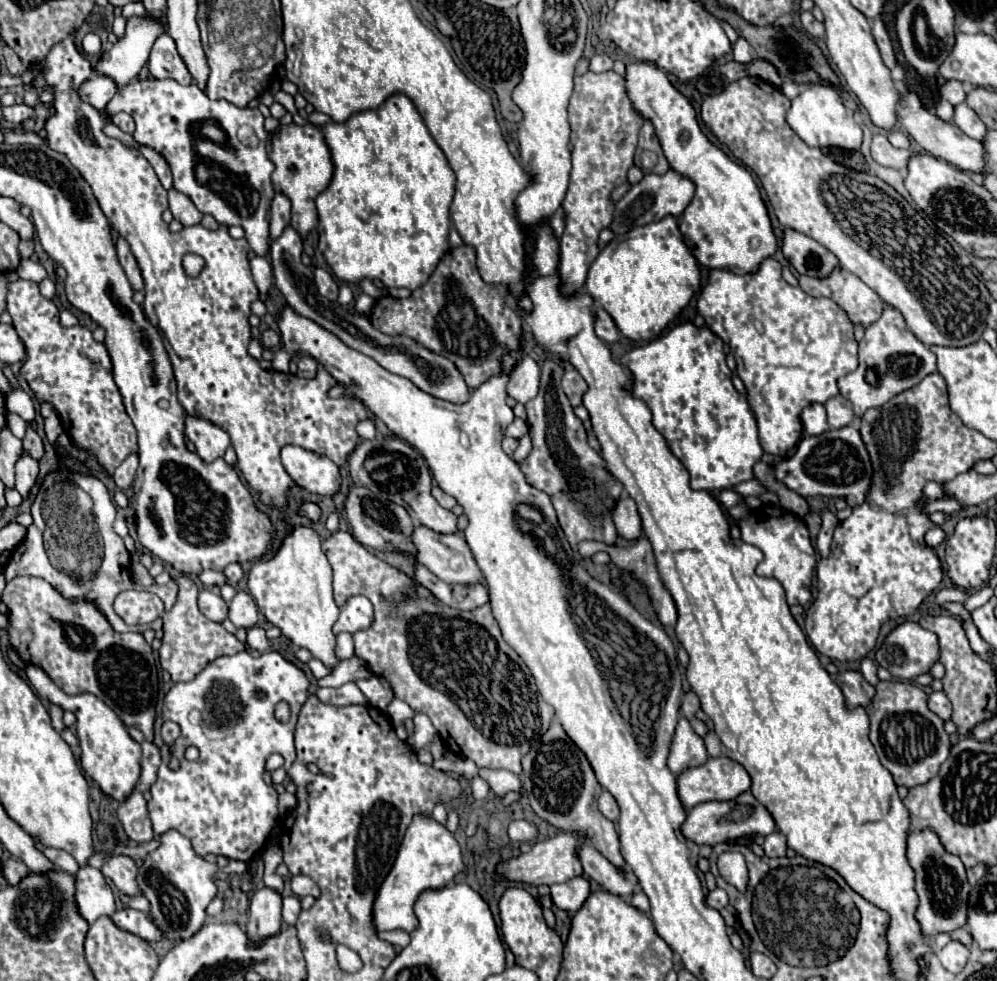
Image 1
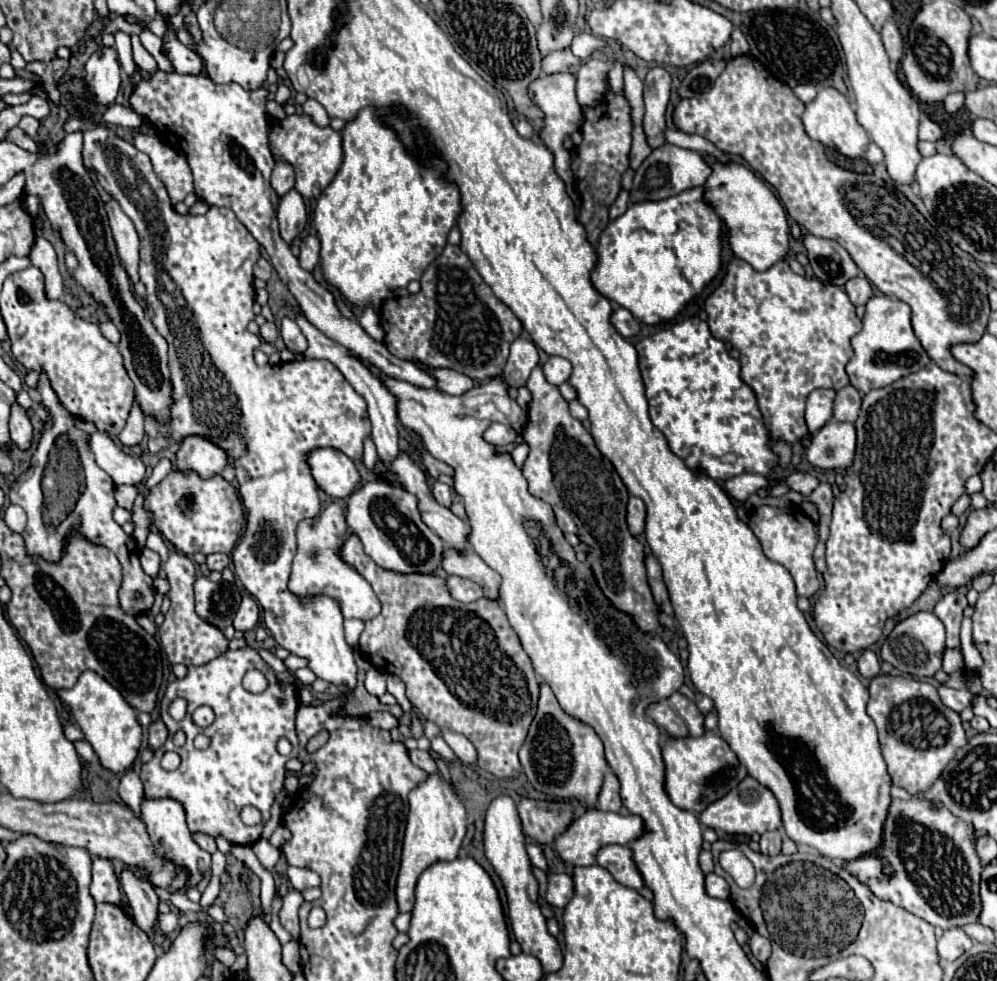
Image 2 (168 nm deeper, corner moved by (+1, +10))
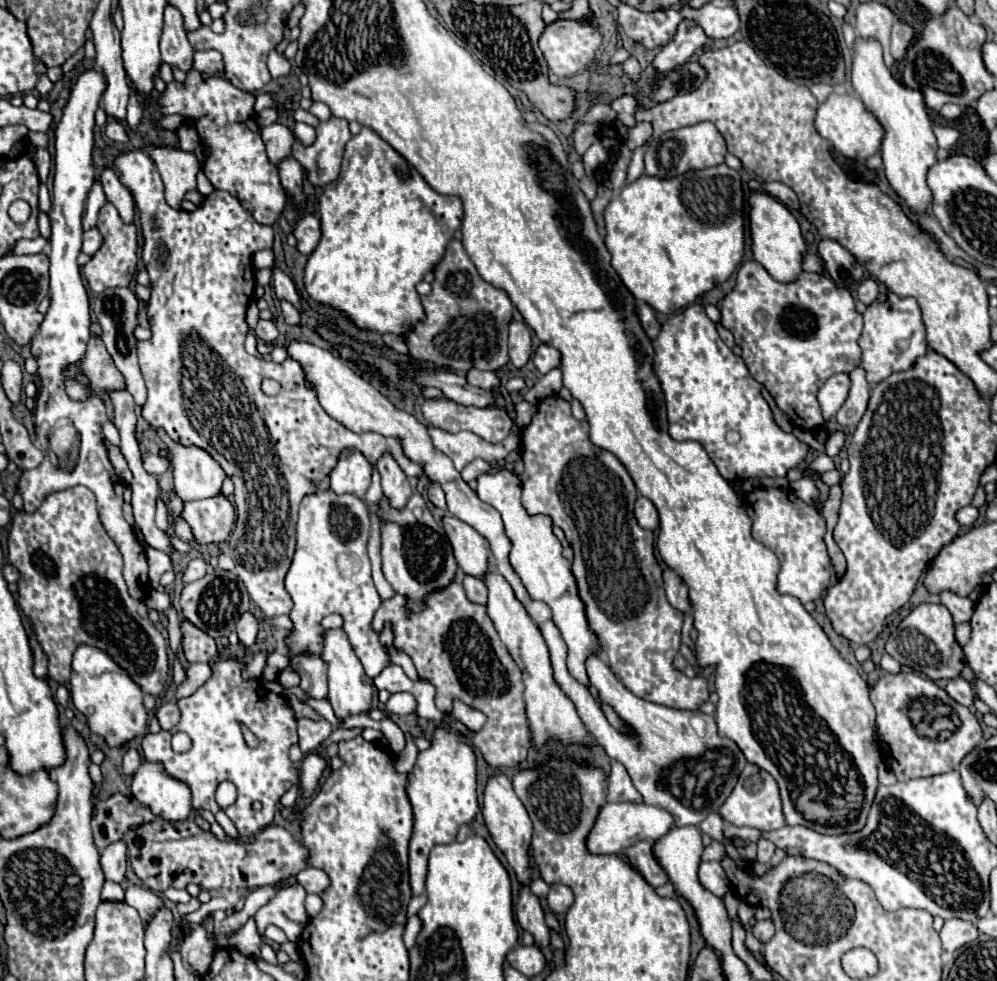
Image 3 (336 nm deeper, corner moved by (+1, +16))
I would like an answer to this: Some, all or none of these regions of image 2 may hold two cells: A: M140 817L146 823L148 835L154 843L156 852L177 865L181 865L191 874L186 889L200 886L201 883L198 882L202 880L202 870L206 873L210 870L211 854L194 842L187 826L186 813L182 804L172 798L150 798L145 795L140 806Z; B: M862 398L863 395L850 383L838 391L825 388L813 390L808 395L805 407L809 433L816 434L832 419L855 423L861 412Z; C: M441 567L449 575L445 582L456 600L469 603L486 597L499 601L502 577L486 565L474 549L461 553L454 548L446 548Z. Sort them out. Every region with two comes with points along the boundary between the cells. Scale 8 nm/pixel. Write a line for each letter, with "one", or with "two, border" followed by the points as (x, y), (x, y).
A: one
B: two, border (837, 391), (833, 399), (833, 418)
C: two, border (449, 575), (460, 575), (471, 579), (481, 588), (483, 596)

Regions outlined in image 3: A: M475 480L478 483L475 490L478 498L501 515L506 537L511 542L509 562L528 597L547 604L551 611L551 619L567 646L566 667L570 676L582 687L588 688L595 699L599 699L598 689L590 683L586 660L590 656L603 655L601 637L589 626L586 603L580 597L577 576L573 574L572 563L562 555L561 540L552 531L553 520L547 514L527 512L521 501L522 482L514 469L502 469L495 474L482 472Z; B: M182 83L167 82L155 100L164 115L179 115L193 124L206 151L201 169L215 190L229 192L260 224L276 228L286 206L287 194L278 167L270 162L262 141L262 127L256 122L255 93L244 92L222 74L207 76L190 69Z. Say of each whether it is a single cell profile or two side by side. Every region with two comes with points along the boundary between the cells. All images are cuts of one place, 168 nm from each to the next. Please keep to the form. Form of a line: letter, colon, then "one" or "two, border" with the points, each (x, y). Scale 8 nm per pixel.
A: one
B: one

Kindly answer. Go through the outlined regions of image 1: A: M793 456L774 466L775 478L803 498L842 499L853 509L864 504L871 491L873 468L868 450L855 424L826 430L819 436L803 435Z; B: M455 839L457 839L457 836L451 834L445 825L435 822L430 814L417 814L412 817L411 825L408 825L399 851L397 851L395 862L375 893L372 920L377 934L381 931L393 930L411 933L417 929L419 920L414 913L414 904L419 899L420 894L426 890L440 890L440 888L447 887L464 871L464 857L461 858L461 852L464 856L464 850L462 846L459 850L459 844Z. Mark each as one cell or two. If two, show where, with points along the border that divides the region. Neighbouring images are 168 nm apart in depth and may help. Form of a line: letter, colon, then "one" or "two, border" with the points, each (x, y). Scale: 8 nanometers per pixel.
A: one
B: one

